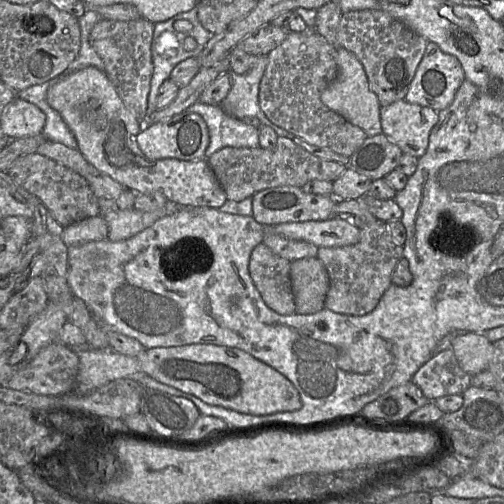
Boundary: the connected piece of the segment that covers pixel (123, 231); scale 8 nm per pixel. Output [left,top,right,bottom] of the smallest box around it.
[103,201,181,242]

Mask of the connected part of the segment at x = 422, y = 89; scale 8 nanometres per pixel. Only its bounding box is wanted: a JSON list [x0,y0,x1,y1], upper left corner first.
[405,42,465,111]

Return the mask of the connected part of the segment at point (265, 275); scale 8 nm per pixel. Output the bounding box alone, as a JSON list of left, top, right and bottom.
[249,243,295,315]

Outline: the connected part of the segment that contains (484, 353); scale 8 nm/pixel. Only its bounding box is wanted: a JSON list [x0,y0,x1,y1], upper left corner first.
[451,332,493,376]

